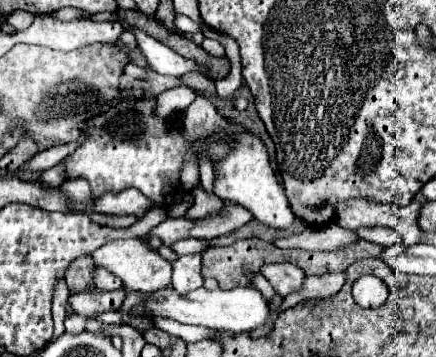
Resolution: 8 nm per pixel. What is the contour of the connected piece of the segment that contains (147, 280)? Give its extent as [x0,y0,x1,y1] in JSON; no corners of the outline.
[93,240,171,294]

